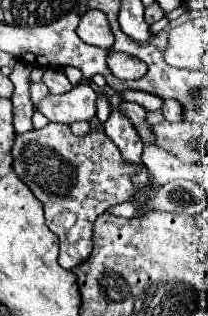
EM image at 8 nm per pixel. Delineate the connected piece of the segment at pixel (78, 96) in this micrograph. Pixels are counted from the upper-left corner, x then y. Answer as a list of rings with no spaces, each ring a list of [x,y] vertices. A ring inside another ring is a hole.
[[[77,84],[67,94],[61,96],[47,94],[39,104],[35,104],[35,110],[39,110],[49,122],[61,122],[61,124],[71,124],[75,120],[89,122],[97,114],[95,98],[97,96],[91,90],[91,86]]]

